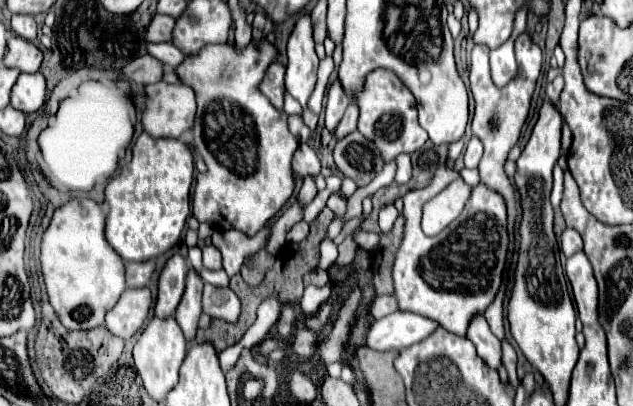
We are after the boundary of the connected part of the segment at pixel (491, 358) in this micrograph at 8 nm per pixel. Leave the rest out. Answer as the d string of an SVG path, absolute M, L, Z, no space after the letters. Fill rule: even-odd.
M476 315L476 319L472 319L466 337L476 345L476 351L486 361L486 365L498 371L498 367L502 365L502 341L494 337L482 315Z

